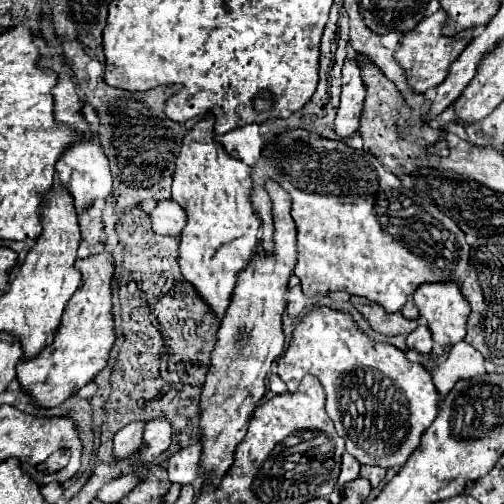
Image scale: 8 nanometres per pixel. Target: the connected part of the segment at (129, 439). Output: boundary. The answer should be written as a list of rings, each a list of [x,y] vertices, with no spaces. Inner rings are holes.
[[[136,420],[136,422],[132,422],[116,432],[114,450],[112,450],[116,462],[132,460],[134,456],[138,456],[138,452],[142,450],[144,426],[146,426],[146,420]]]

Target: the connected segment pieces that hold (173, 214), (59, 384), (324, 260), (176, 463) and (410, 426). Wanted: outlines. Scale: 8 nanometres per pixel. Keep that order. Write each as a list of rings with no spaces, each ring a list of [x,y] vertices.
[[[160,200],[158,206],[150,212],[150,218],[152,218],[154,232],[164,236],[178,238],[182,234],[182,228],[186,226],[184,208],[180,208],[172,200]]]
[[[102,252],[76,260],[82,272],[82,288],[78,288],[64,308],[60,328],[54,342],[44,348],[36,358],[22,360],[16,366],[22,388],[34,398],[38,406],[60,406],[68,396],[76,394],[84,384],[94,380],[108,364],[110,350],[116,342],[114,314],[112,314],[112,280],[114,258],[112,252]]]
[[[304,128],[284,130],[262,148],[262,156],[252,166],[250,178],[252,208],[262,220],[262,248],[266,254],[272,254],[274,248],[274,220],[266,182],[276,180],[292,198],[292,218],[298,230],[298,262],[294,274],[300,278],[304,296],[312,298],[318,292],[346,290],[348,294],[378,302],[386,312],[398,312],[420,284],[462,280],[462,276],[466,276],[470,246],[458,224],[434,208],[434,204],[402,188],[400,180],[382,168],[374,156],[350,148],[342,140],[330,140]]]
[[[200,444],[186,446],[172,454],[170,466],[168,466],[168,476],[172,482],[178,484],[192,484],[198,478],[198,460],[200,460]]]
[[[328,306],[302,318],[286,354],[278,360],[278,376],[286,382],[288,392],[298,390],[304,374],[316,376],[324,386],[326,412],[338,436],[344,438],[346,452],[360,464],[402,466],[438,414],[438,392],[426,368],[410,362],[396,346],[366,336],[348,312]]]

